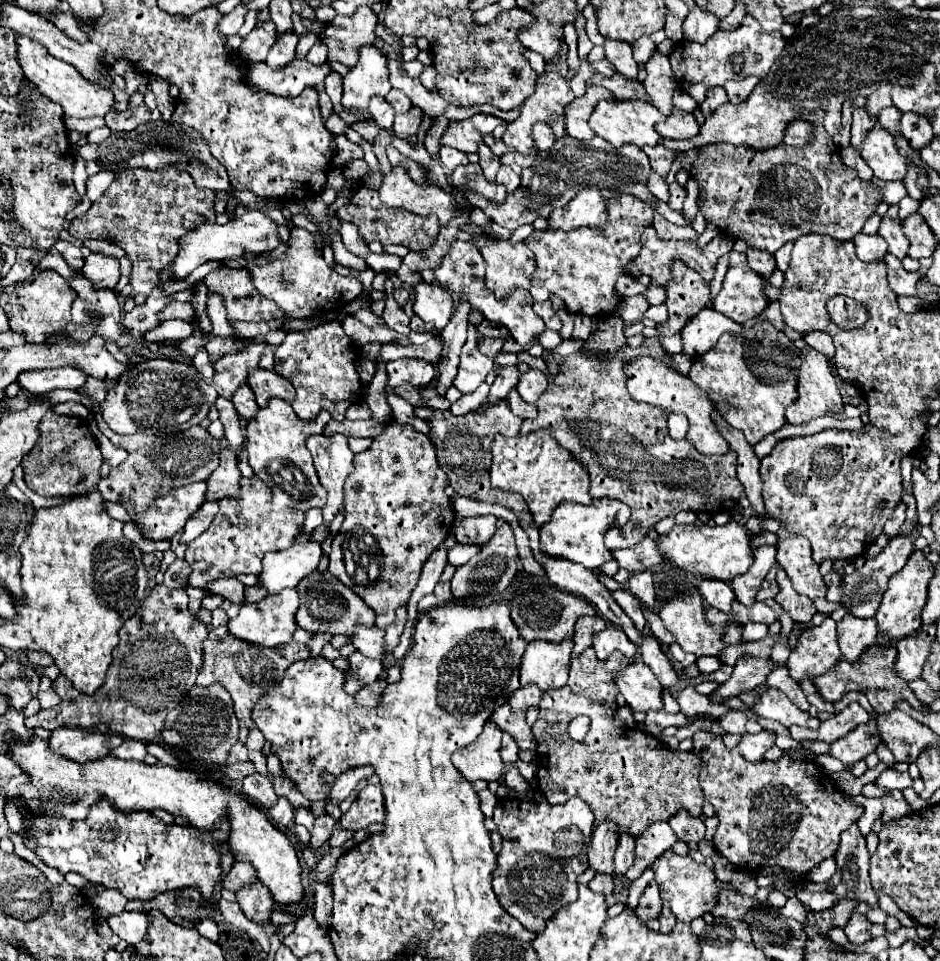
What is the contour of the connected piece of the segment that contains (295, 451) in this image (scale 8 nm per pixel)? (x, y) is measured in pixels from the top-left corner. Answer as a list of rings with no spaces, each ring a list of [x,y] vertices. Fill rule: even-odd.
[[[271,398],[267,408],[261,408],[255,420],[249,420],[245,438],[247,438],[247,454],[249,464],[255,470],[255,476],[267,482],[273,492],[273,504],[277,508],[293,508],[307,512],[311,508],[323,508],[327,502],[325,488],[321,486],[311,454],[305,446],[311,434],[323,432],[327,418],[317,416],[315,420],[299,420],[291,404],[281,398]]]

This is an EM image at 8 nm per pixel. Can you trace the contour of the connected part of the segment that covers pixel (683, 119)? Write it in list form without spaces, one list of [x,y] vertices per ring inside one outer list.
[[[675,110],[667,122],[657,124],[657,132],[663,138],[673,138],[673,140],[683,140],[683,138],[693,138],[699,132],[699,124],[695,122],[695,116],[683,110]]]

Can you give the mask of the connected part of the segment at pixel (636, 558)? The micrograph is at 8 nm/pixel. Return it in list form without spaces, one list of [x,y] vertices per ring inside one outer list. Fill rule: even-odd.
[[[643,538],[637,546],[625,550],[613,550],[613,558],[619,562],[621,568],[629,572],[643,572],[659,566],[665,556],[659,552],[659,546],[653,538]]]

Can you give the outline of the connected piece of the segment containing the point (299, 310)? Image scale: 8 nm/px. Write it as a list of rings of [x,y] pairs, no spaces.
[[[293,228],[289,238],[289,250],[277,258],[271,254],[245,254],[245,266],[253,276],[255,288],[265,298],[277,302],[289,320],[311,318],[317,310],[331,310],[339,304],[355,300],[363,290],[362,283],[355,276],[343,276],[335,272],[319,254],[315,236],[303,228]]]

